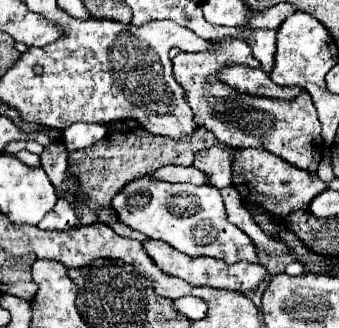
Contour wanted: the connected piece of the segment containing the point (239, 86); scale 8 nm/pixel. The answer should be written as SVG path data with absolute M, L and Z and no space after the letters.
M230 66L218 72L218 78L238 92L248 92L252 96L266 96L266 98L280 98L280 100L294 100L304 90L300 86L278 86L270 80L264 70L254 70L248 66Z

